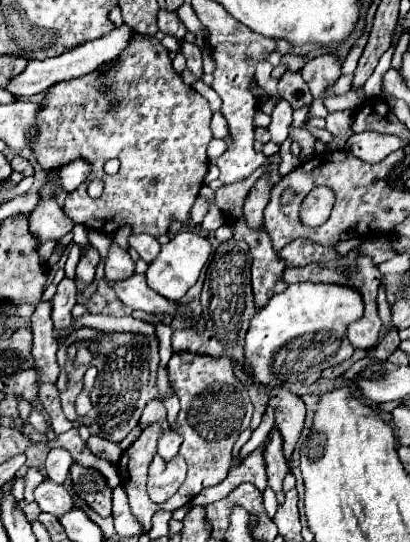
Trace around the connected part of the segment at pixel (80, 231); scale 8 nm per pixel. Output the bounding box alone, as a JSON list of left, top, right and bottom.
[72,224,90,256]

